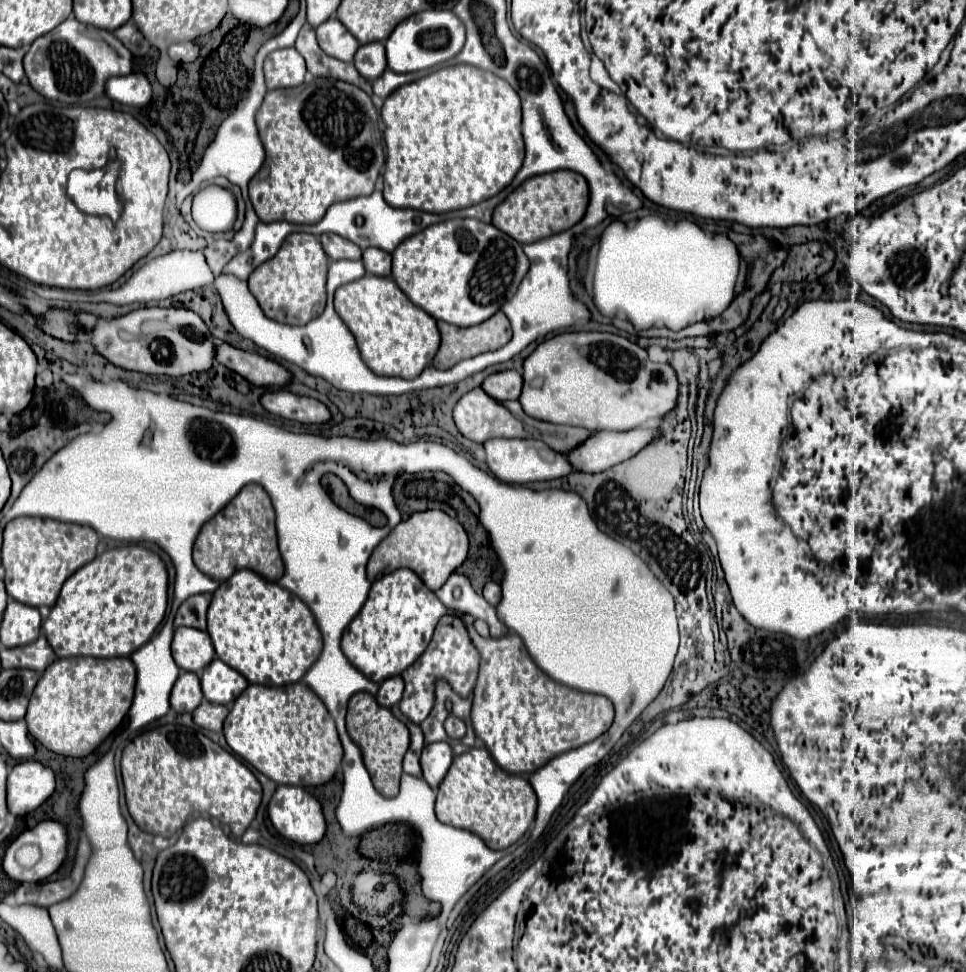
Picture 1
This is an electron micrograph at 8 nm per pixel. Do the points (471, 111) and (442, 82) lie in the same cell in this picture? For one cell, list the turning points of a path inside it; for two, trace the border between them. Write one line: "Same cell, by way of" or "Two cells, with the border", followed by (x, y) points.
Same cell, by way of (463, 114)

